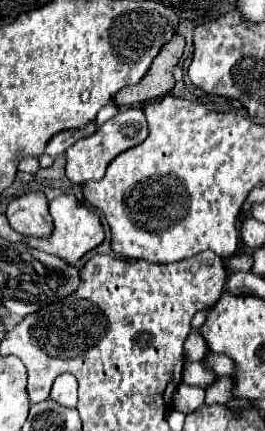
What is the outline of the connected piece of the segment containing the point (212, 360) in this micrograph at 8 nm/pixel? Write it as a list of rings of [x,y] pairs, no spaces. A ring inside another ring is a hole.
[[[209,352],[203,361],[218,376],[230,375],[230,371],[232,371],[232,361],[226,355]]]

